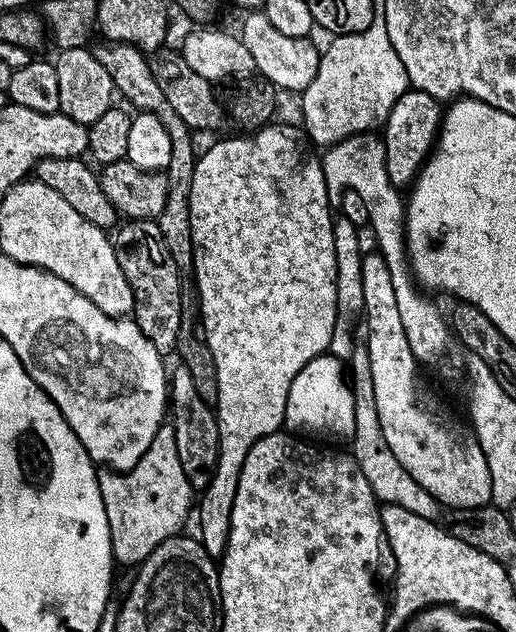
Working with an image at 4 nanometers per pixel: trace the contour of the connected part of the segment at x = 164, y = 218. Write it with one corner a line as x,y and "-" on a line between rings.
100,41
99,47
94,47
94,54
101,65
111,73
111,79
116,91
124,94
136,107
136,111
145,114
156,114
165,124
169,132
169,140
173,144
171,159
166,168
168,178
168,200
157,219
161,232
169,244
169,252
177,264
179,273
179,291
181,292
181,328
177,332
175,350
179,354
178,361
185,368
189,368
189,376
193,376
193,384
197,384
197,392
201,392
201,400
212,404
218,403
219,389
217,388
217,364
213,360
213,352
209,352
209,344
201,333
201,319
199,317
199,289
195,279
195,249
191,246
191,217
189,216
189,196
193,184
195,171
195,156
190,143
191,129
169,108
169,100
161,93
157,80
153,80
153,72
148,55
124,42

